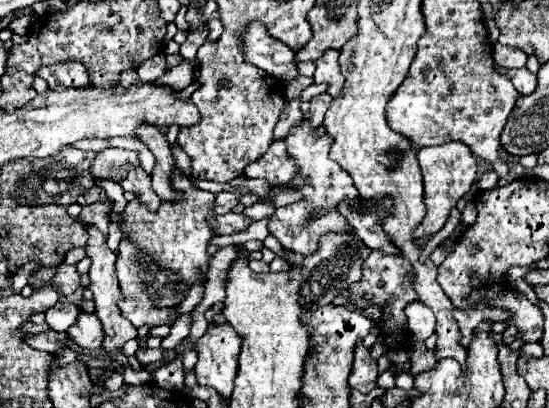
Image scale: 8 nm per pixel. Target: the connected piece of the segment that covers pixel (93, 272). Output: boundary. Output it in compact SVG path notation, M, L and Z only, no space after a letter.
M89 227L87 231L89 231L89 241L85 245L85 251L93 261L93 265L89 269L89 289L95 295L95 313L99 315L99 319L103 323L103 331L105 331L105 339L103 339L101 349L105 353L117 353L117 351L121 351L121 347L129 339L137 337L137 327L121 315L119 301L123 299L123 293L119 289L119 281L117 281L117 275L115 275L115 255L109 251L109 247L105 243L105 235L101 231L97 231L95 227Z

